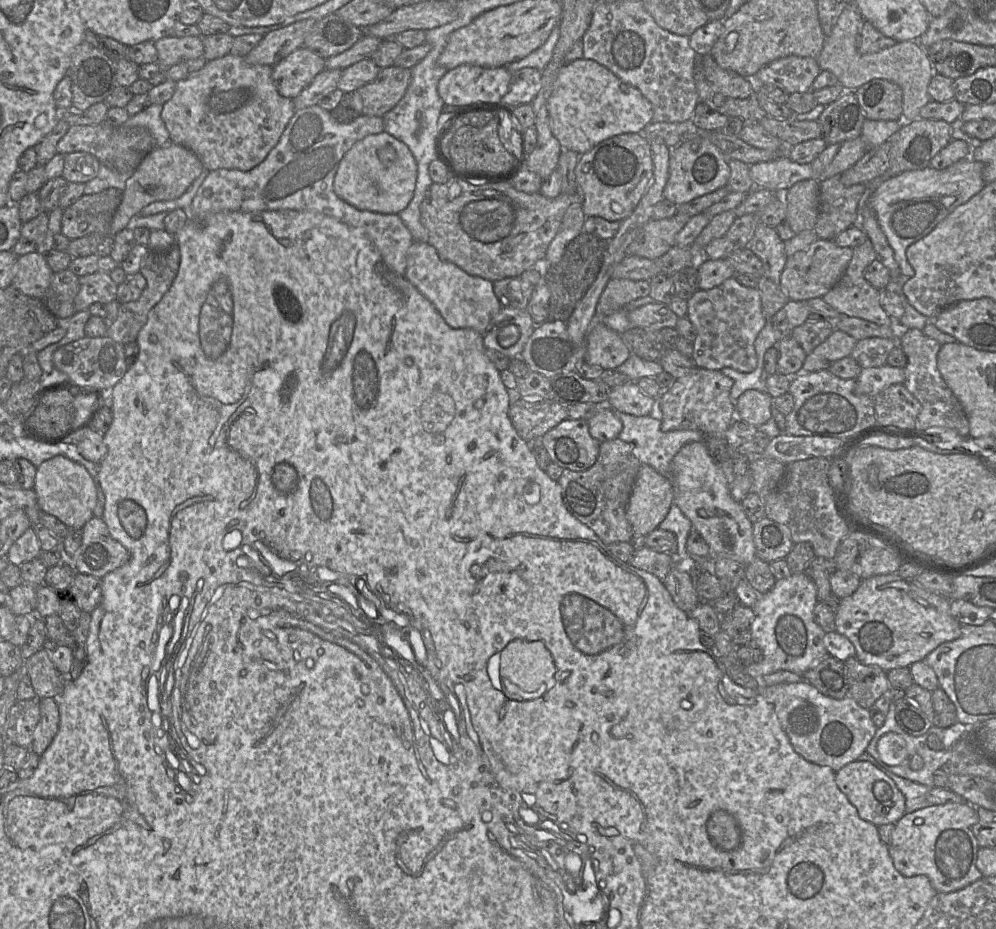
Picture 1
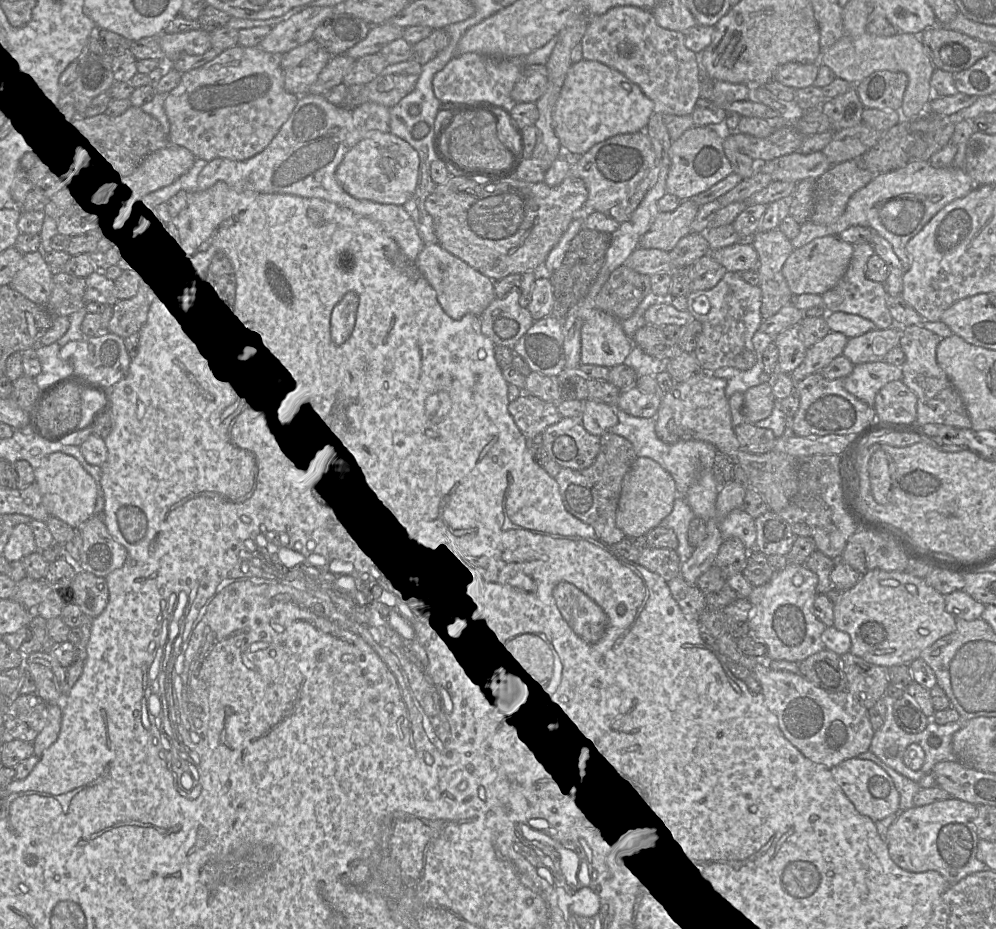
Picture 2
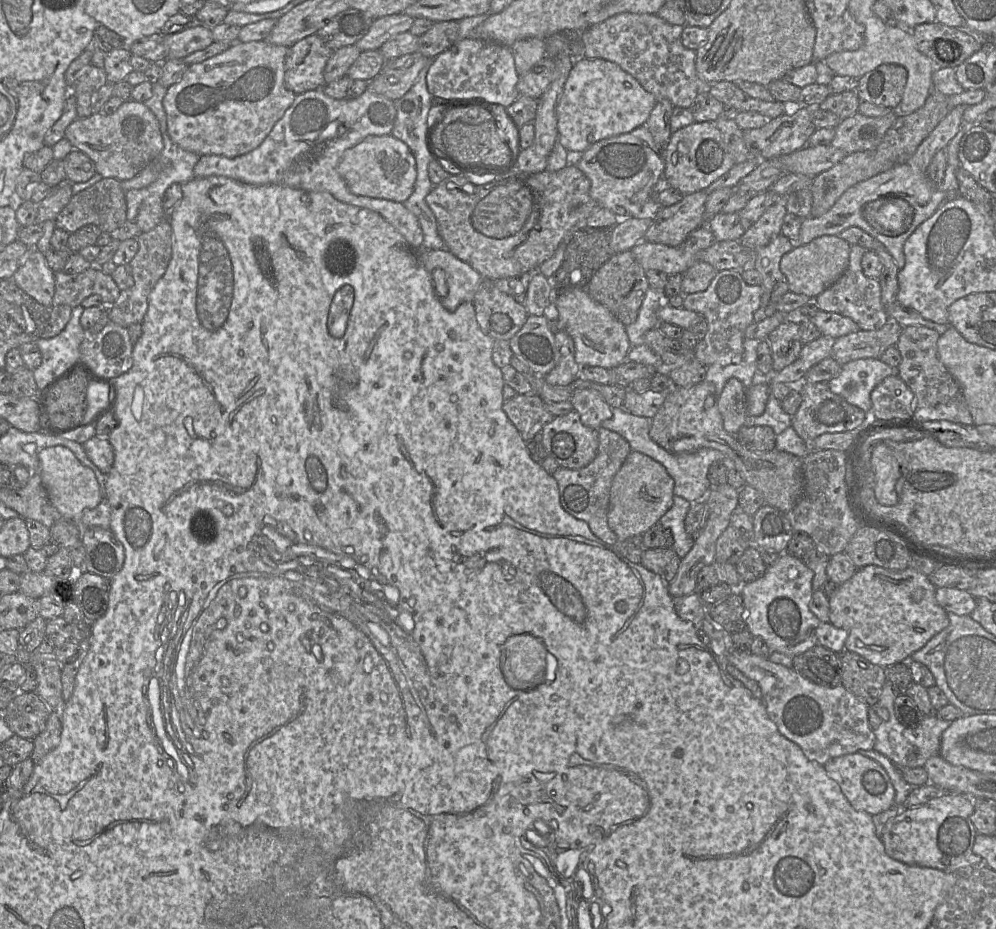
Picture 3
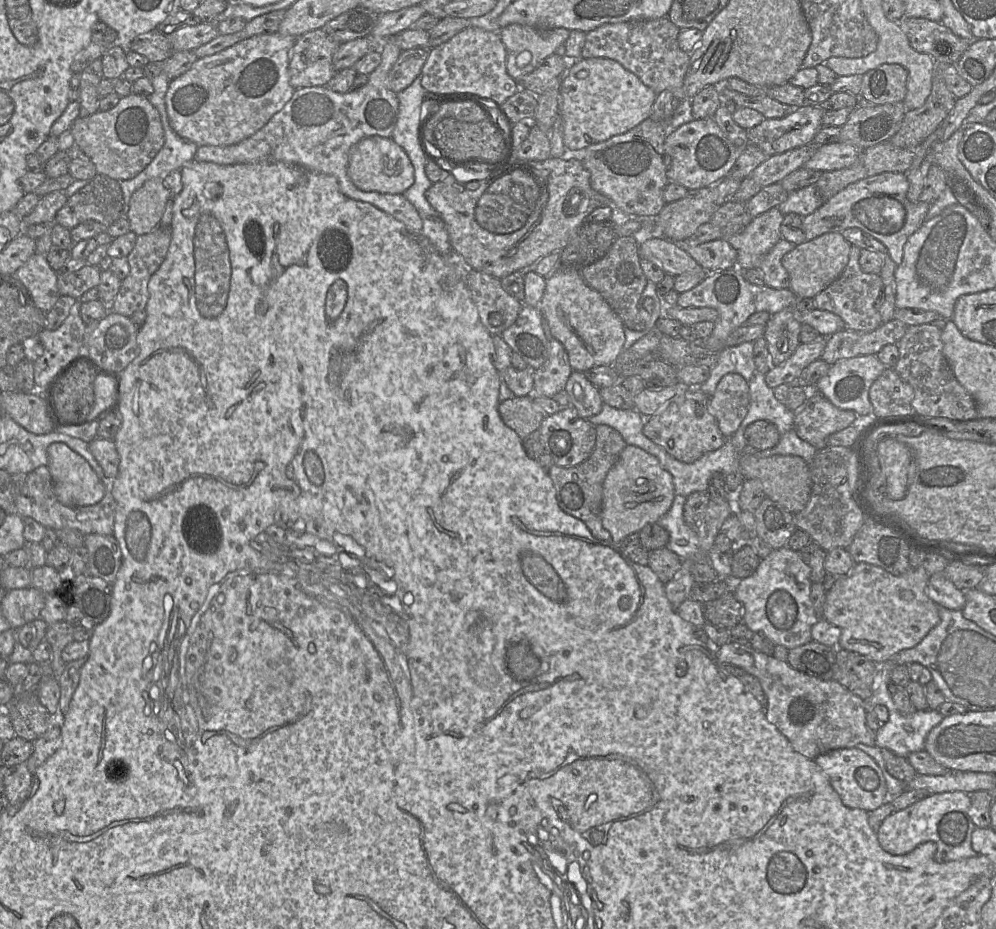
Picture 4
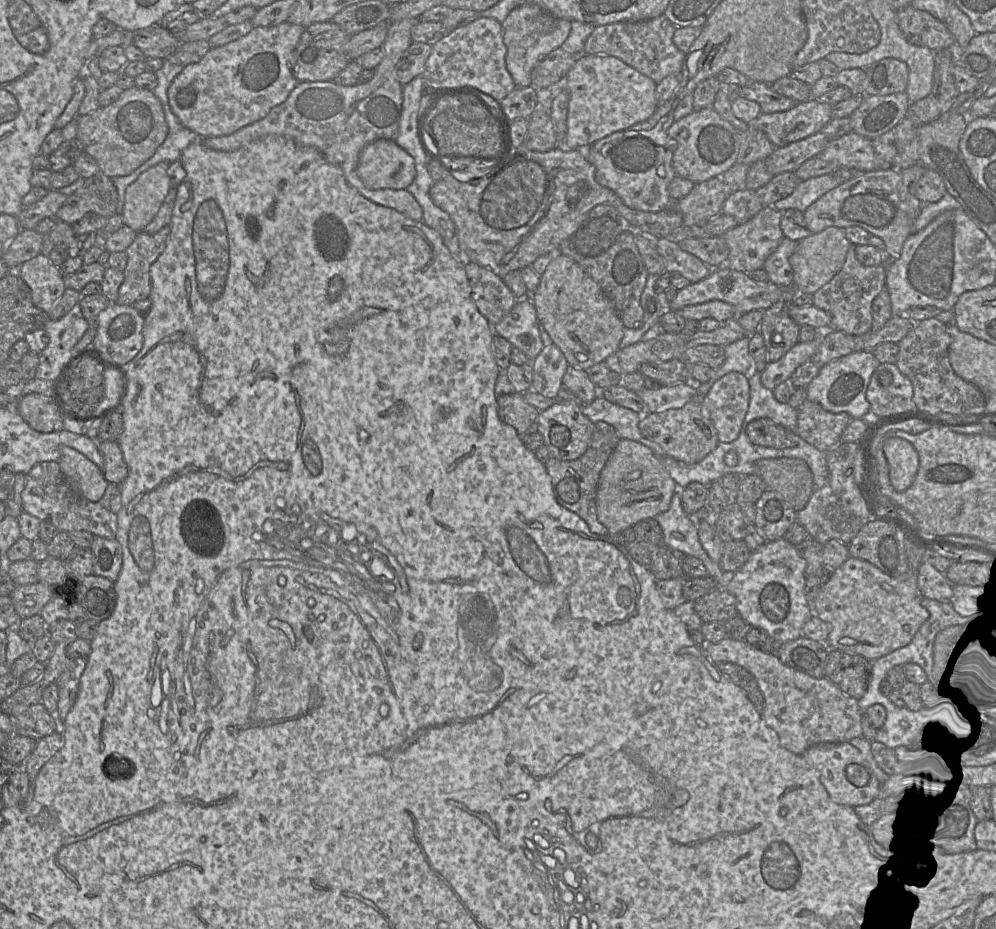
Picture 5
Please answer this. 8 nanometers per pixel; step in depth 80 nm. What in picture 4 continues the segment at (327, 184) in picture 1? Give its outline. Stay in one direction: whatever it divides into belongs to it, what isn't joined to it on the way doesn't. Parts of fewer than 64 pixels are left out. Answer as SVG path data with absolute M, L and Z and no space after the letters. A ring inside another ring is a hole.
M395 37L383 41L379 48L381 63L363 87L347 93L332 91L327 86L296 89L283 108L252 136L230 146L199 146L194 159L220 165L281 161L332 175L345 196L370 203L402 222L411 232L420 233L422 219L404 194L360 190L347 174L350 150L355 144L370 136L391 138L395 127L399 100L388 86L388 76L402 50Z

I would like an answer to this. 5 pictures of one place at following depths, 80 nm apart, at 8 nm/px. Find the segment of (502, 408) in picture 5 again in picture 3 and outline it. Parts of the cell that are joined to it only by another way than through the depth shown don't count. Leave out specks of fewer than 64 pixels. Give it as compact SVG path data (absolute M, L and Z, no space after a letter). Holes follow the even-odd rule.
M517 394L503 403L503 411L526 442L542 431L554 419L546 403L536 394Z

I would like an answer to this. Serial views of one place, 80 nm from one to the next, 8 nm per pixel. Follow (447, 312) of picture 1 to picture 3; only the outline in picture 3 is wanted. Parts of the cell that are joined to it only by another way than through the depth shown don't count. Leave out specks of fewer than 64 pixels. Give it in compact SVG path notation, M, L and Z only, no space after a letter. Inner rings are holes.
M446 248L421 250L420 259L431 276L443 307L453 312L464 302L473 302L484 278Z

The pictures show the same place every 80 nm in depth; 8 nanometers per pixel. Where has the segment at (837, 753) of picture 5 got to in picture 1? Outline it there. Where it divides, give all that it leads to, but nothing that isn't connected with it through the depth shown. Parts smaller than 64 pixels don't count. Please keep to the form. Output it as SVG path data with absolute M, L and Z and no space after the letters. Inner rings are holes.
M855 760L845 765L835 773L835 782L856 808L859 817L877 827L895 824L906 814L905 797L895 782L884 771L868 761ZM882 808L887 810L887 814L881 814Z

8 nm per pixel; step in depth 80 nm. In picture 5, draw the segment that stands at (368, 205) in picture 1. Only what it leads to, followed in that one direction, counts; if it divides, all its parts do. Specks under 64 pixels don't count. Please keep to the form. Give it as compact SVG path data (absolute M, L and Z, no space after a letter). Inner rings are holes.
M377 139L361 150L357 174L369 189L406 189L414 180L414 159L391 139Z

